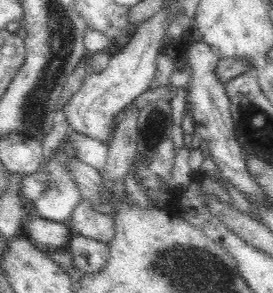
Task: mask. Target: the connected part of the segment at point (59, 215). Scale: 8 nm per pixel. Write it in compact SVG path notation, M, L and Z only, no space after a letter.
M69 133L61 140L48 160L42 160L42 171L48 177L48 188L33 208L42 217L56 222L66 222L71 218L72 211L81 201L81 192L67 169L71 160L77 156L73 146L69 144Z

